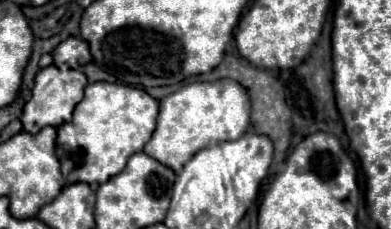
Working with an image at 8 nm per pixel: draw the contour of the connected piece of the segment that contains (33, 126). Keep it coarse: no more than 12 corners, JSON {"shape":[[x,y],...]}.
{"shape":[[54,64],[34,78],[22,110],[22,126],[44,126],[72,120],[86,76]]}

